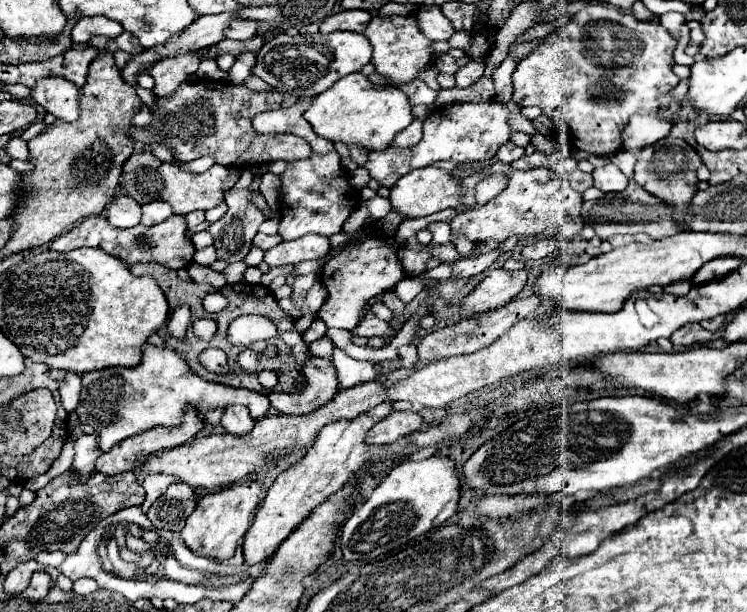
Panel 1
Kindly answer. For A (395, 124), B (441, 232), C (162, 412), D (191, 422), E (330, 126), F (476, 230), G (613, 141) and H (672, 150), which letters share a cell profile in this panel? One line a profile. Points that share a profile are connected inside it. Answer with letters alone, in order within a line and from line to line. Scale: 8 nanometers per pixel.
A E
B
C
D
F
G
H

